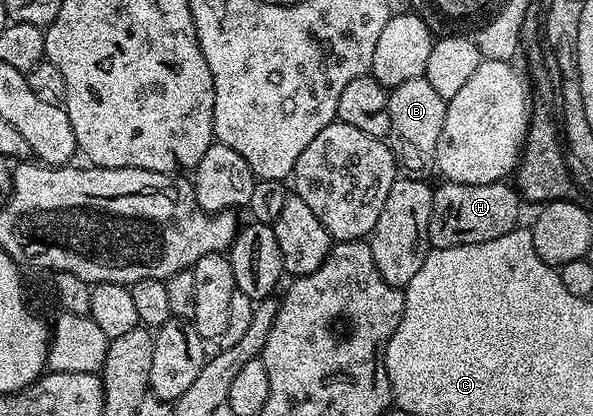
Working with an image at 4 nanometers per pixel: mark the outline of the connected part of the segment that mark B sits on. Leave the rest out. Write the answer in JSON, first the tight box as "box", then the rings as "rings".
{"box":[387,77,447,177],"rings":[[[425,77],[390,88],[387,100],[391,122],[389,146],[395,155],[398,170],[411,177],[430,176],[430,171],[436,170],[437,141],[445,125],[447,100],[437,93],[437,89],[433,89],[433,85],[429,85]]]}

